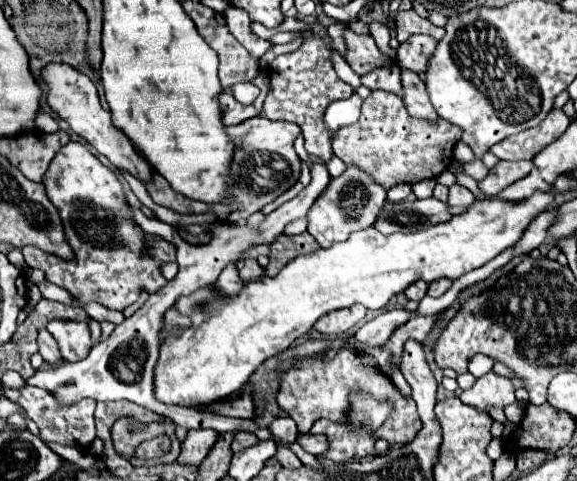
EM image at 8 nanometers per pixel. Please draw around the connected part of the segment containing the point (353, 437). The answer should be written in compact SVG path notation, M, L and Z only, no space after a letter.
M353 393L351 395L351 410L346 423L336 423L328 419L319 419L312 425L310 433L326 433L328 441L330 441L330 451L326 453L328 459L336 461L336 463L346 463L354 457L368 457L368 455L378 455L374 443L376 443L376 429L380 429L380 423L384 423L384 419L388 419L388 415L392 413L392 403L376 403L376 399L372 399L372 395L360 395Z

